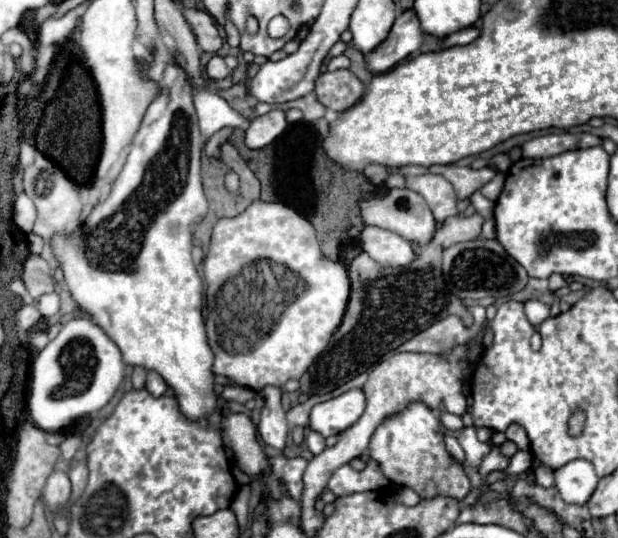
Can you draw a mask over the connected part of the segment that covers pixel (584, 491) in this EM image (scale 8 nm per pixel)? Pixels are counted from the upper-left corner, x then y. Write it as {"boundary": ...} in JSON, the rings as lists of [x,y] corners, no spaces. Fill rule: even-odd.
{"boundary":[[[575,459],[555,471],[555,487],[565,503],[585,505],[595,491],[599,477],[589,461]]]}

